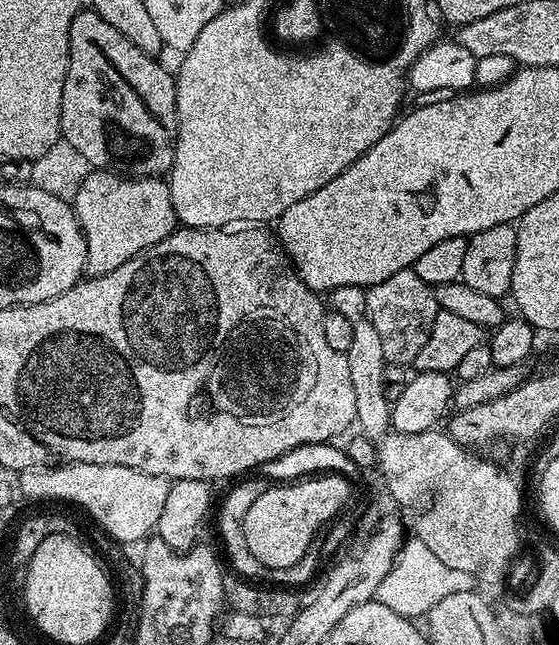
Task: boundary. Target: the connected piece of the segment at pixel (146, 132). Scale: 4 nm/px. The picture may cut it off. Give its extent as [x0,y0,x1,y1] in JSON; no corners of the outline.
[60,10,176,178]

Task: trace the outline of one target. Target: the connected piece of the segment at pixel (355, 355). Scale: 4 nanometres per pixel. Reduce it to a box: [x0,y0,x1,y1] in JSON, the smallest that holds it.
[330,286,392,438]

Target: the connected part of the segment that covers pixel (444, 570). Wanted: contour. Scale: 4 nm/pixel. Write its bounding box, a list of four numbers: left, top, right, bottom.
[374,538,478,618]

